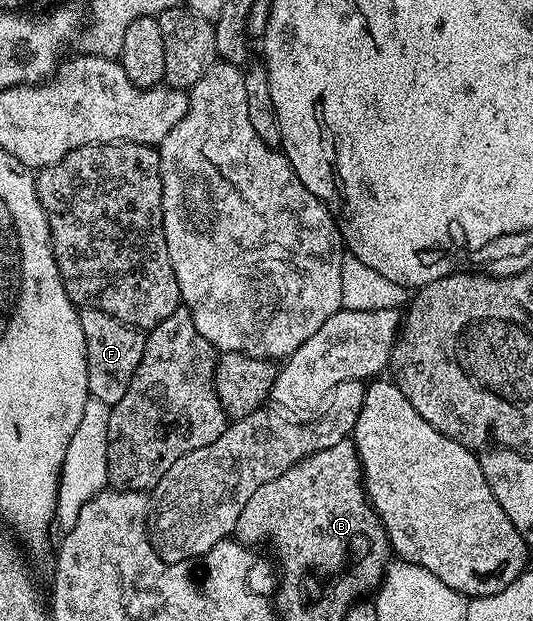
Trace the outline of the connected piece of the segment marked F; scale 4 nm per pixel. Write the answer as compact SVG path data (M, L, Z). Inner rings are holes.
M78 309L78 318L80 331L84 331L90 396L112 407L120 403L120 399L124 399L128 383L132 383L132 375L136 375L136 367L140 367L146 333L132 325L125 325L112 315L104 315L104 311L95 309Z

